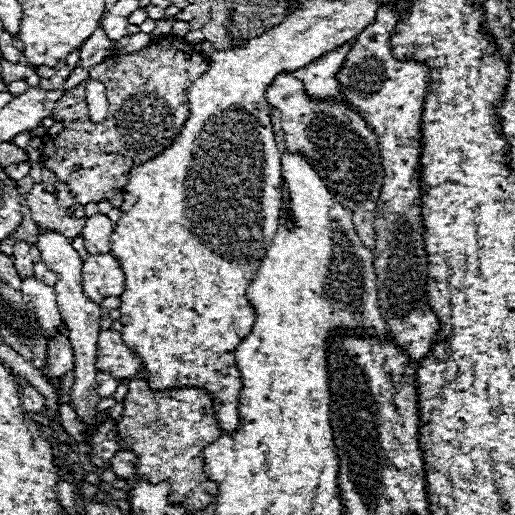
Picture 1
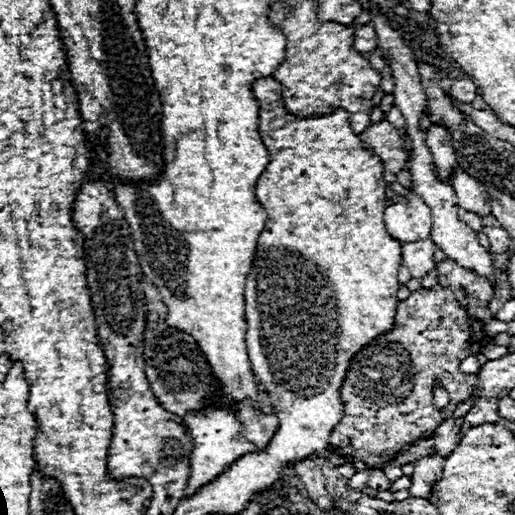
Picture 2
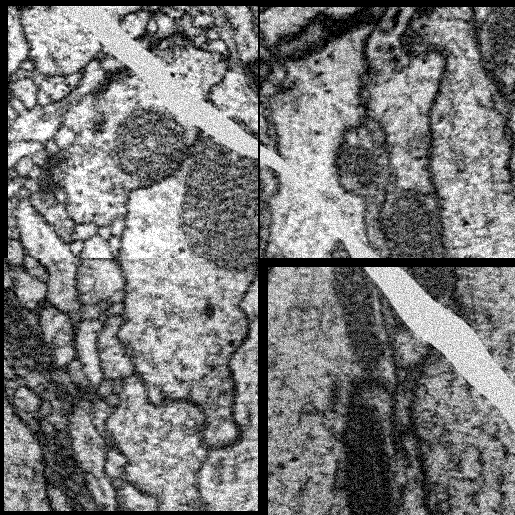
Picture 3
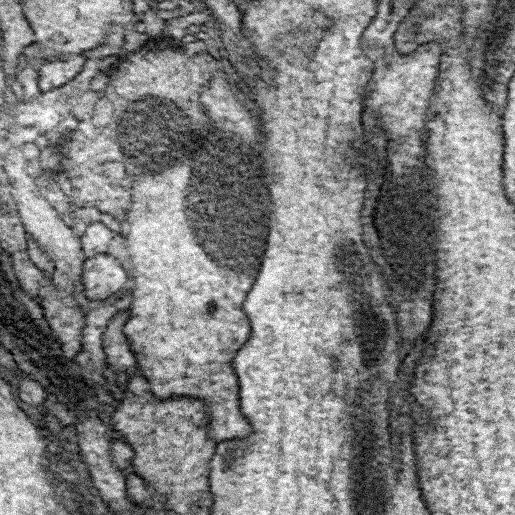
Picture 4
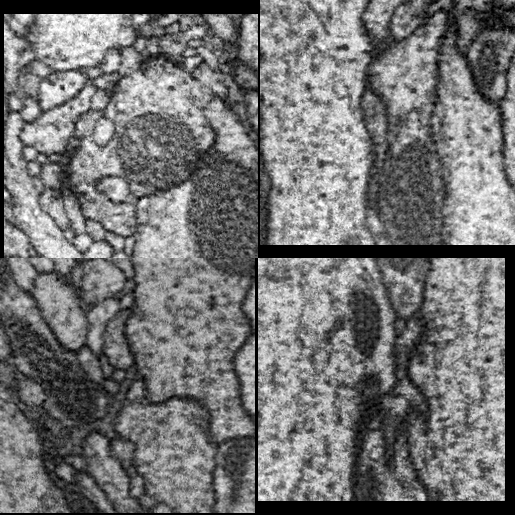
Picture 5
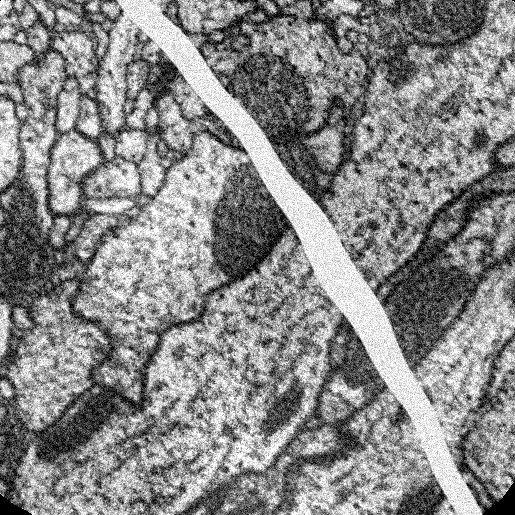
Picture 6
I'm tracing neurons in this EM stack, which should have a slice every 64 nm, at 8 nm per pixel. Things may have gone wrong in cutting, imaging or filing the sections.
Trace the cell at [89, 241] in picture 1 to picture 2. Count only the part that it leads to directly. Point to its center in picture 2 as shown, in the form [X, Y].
[417, 256]

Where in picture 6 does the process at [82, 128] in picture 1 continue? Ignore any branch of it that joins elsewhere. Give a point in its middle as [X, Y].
[285, 82]

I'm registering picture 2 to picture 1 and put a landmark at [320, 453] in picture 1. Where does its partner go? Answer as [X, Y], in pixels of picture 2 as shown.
[170, 72]

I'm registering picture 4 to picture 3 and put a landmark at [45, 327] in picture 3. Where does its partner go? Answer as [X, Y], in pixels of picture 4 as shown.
[51, 321]

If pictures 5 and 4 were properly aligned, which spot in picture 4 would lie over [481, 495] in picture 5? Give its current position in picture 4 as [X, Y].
[485, 514]

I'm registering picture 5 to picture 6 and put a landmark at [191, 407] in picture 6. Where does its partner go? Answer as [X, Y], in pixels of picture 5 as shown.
[297, 393]

